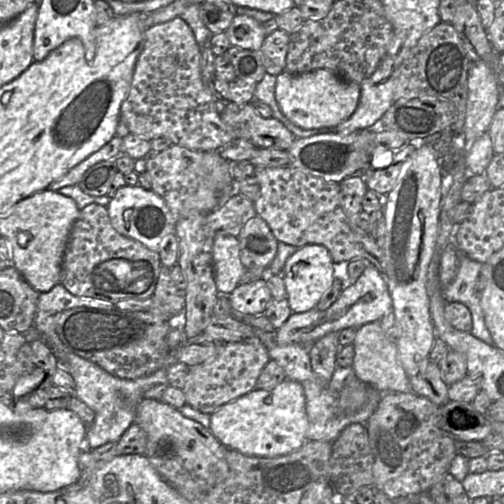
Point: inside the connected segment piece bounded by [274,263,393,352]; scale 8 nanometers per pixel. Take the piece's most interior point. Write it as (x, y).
(367, 300)

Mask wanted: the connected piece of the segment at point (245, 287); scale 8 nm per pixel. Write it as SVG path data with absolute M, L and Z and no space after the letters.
M264 279L239 284L228 298L234 313L239 315L263 315L273 300Z

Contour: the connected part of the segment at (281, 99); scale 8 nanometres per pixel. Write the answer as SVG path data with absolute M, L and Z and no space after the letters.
M327 69L302 74L284 70L276 76L275 98L292 123L305 130L319 129L336 126L355 112L360 99L360 85L343 80Z

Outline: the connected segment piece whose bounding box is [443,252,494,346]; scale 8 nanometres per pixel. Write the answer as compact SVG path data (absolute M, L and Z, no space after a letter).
M458 252L456 274L450 284L443 290L443 295L447 303L463 303L469 308L472 316L470 333L486 344L493 346L494 341L484 320L480 293L476 289L477 277L482 266L482 263L469 258L464 253Z

